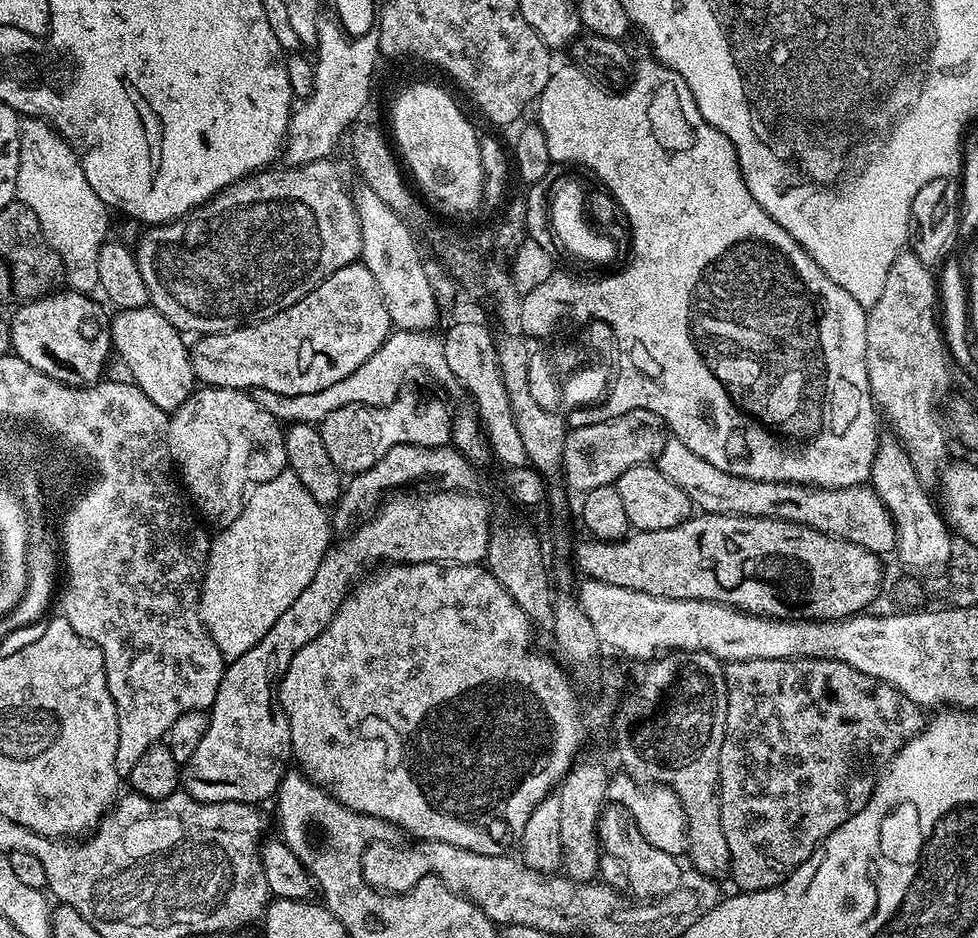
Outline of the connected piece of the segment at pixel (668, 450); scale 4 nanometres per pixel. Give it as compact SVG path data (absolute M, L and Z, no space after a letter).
M674 435L664 441L662 450L654 460L654 466L682 494L689 496L701 513L713 512L726 516L769 516L808 526L828 536L860 544L877 554L892 552L896 547L895 522L893 522L882 498L868 484L855 484L849 488L813 488L810 484L786 482L762 482L750 478L738 478L710 466L694 450L690 450Z

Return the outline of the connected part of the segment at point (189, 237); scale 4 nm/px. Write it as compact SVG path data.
M327 158L296 167L277 167L275 170L265 170L246 176L236 184L223 188L217 196L213 196L211 200L207 200L205 204L195 208L187 216L173 220L170 224L153 224L145 227L144 233L140 236L140 245L135 245L134 251L138 271L146 281L151 307L158 309L175 328L180 329L184 334L189 334L188 332L196 332L195 334L228 332L231 328L242 328L255 324L258 320L268 320L274 314L294 306L294 302L298 302L303 296L310 294L311 285L316 284L316 280L324 280L334 270L342 270L344 266L355 263L361 252L361 224L358 222L356 205L350 188L348 192L348 184L344 181L339 166L331 164L332 162Z

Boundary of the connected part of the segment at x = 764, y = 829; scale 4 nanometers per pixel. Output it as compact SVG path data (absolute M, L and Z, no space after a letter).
M743 660L724 664L724 677L728 701L726 702L726 726L720 751L720 813L722 814L722 834L728 847L728 864L732 868L732 880L741 892L761 892L767 888L778 886L788 879L802 862L814 854L819 844L824 843L831 832L838 830L842 822L854 818L862 806L872 797L876 783L888 763L894 759L907 740L918 735L926 723L925 709L915 704L906 694L894 690L886 682L878 678L870 678L870 674L862 674L862 670L854 670L854 666L846 666L846 662L837 660Z

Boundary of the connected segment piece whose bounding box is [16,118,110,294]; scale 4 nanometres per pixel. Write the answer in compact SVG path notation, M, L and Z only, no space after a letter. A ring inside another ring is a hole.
M24 118L20 121L20 153L18 154L18 182L16 183L16 200L30 206L40 223L46 242L60 256L64 264L66 284L71 291L92 294L99 289L98 282L98 250L109 239L108 205L90 190L90 182L86 182L86 174L82 170L75 150L61 138L46 121L39 118Z

